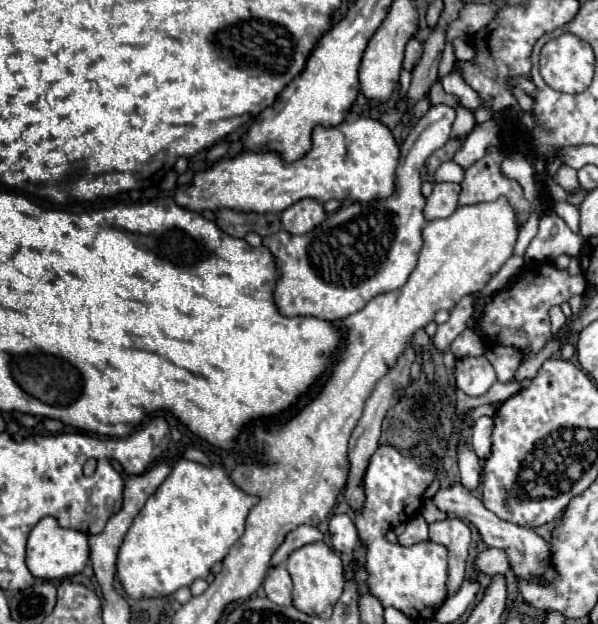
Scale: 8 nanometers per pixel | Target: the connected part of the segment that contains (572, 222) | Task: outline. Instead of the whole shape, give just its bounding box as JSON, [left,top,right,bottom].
[553,202,579,232]

